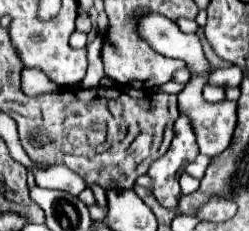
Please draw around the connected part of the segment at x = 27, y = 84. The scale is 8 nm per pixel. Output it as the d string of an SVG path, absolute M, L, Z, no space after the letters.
M23 68L23 72L21 72L21 88L29 96L57 90L57 86L37 68Z

